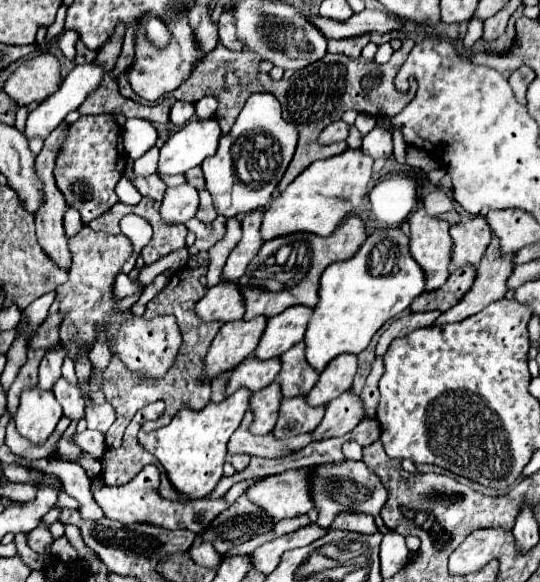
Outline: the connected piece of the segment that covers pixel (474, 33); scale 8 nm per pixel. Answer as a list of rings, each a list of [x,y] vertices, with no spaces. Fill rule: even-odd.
[[[470,20],[470,26],[468,26],[468,32],[466,32],[466,36],[464,36],[464,40],[462,40],[462,44],[464,44],[464,48],[468,49],[476,40],[480,40],[480,36],[482,36],[482,20]]]

